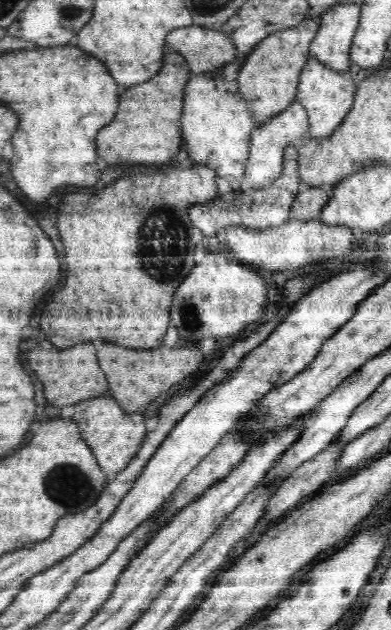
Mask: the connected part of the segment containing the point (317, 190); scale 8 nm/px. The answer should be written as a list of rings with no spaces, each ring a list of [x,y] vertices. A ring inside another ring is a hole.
[[[302,186],[293,200],[289,219],[321,222],[323,206],[330,196],[330,190],[325,187]]]

